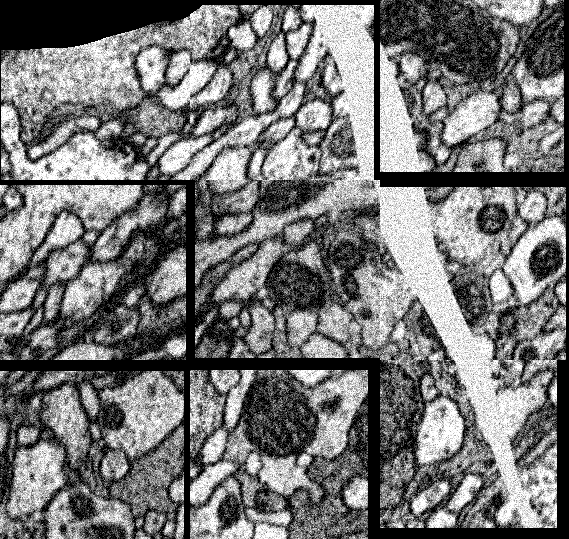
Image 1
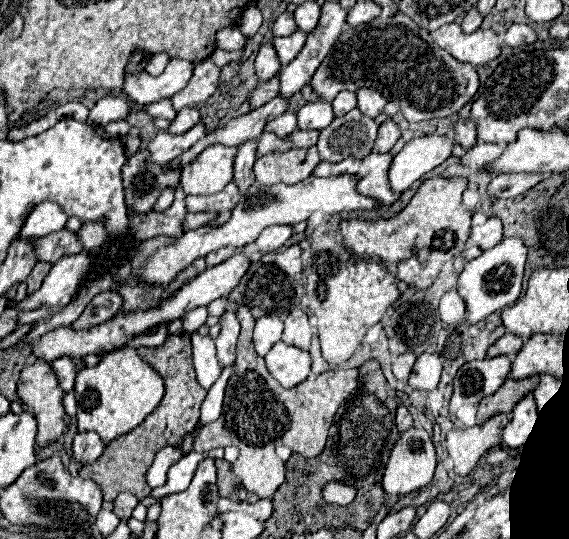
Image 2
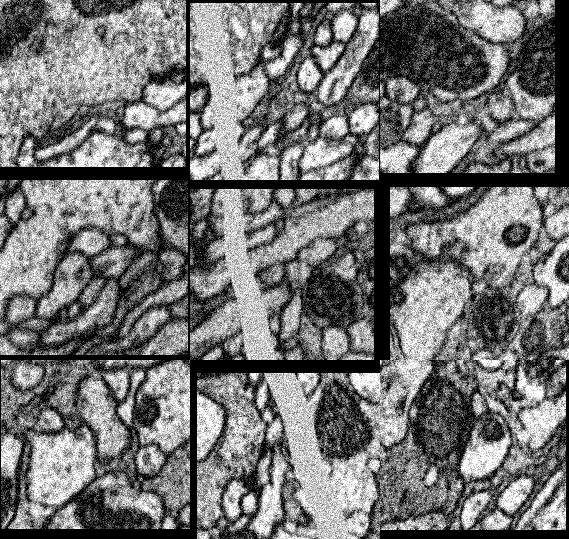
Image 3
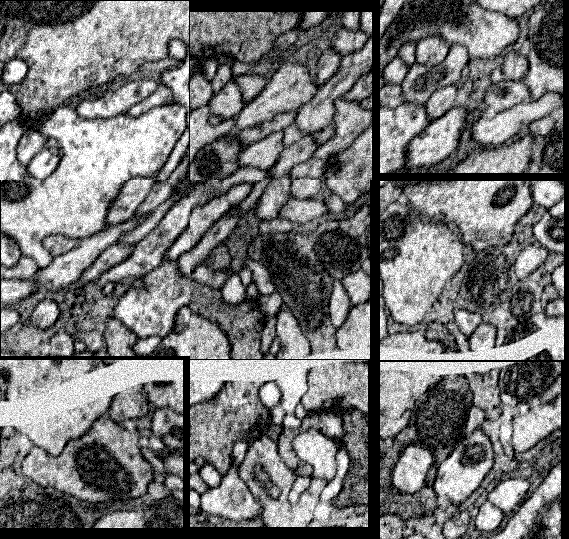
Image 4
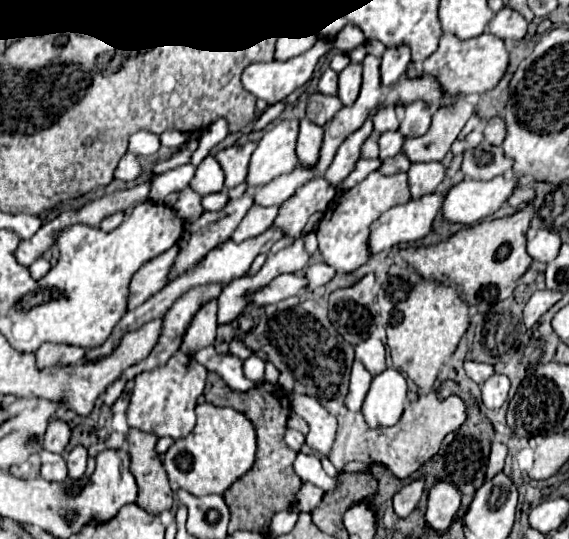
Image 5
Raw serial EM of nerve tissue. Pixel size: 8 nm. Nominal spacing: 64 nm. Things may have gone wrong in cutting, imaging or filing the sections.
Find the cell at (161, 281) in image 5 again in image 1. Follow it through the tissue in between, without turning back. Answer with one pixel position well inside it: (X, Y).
(20, 295)

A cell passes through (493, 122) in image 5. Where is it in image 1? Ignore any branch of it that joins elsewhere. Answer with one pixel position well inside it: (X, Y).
(511, 101)

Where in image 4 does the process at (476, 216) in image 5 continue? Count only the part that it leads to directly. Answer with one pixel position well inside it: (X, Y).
(489, 131)

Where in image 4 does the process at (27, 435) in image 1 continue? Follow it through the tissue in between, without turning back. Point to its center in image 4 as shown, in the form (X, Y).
(61, 347)

